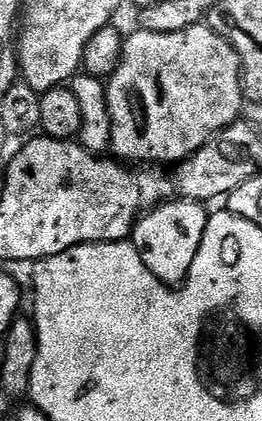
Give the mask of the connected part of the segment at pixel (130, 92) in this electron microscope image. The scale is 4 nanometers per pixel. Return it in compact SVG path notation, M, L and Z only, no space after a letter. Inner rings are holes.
M206 24L169 34L142 29L135 33L125 37L118 68L106 82L112 121L111 153L128 164L182 162L207 144L212 135L241 117L246 99L240 87L240 61L232 45Z

